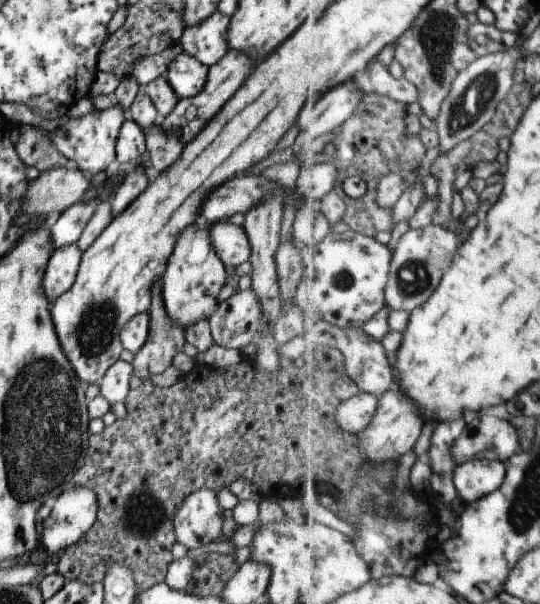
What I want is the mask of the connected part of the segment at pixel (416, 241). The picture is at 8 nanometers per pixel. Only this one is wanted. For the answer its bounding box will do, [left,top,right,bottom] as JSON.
[387,225,461,312]

